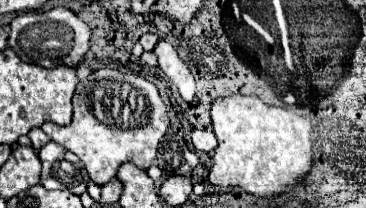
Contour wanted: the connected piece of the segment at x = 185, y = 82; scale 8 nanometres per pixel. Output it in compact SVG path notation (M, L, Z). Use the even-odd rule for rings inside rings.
M160 40L154 48L154 54L158 56L158 68L172 80L172 84L178 88L180 96L186 102L192 102L194 90L196 90L196 80L194 80L194 74L190 72L190 68L178 58L174 46Z

